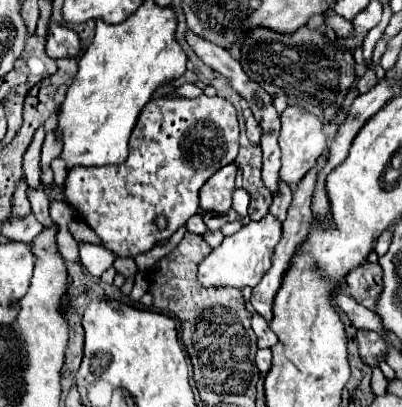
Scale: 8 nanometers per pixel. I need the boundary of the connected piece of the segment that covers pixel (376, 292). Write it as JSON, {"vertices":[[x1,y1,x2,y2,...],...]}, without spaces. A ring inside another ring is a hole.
{"vertices":[[364,262,346,274,344,284,348,286,346,290,350,296,354,296,354,300,370,310,376,310,378,296,382,294,382,266]]}

